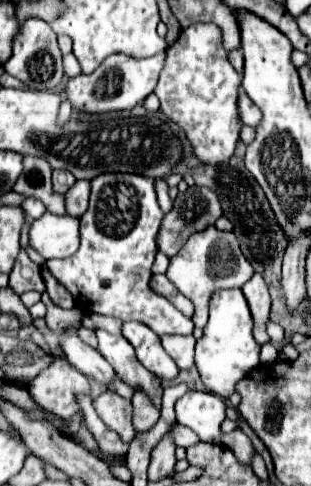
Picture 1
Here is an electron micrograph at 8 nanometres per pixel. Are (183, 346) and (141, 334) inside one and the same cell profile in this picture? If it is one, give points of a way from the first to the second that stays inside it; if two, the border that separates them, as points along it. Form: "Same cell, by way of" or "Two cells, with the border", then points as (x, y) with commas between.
Two cells, with the border (160, 336), (163, 349), (165, 349), (167, 355), (169, 355), (169, 357), (171, 357), (171, 359), (175, 361), (177, 367), (180, 370)

